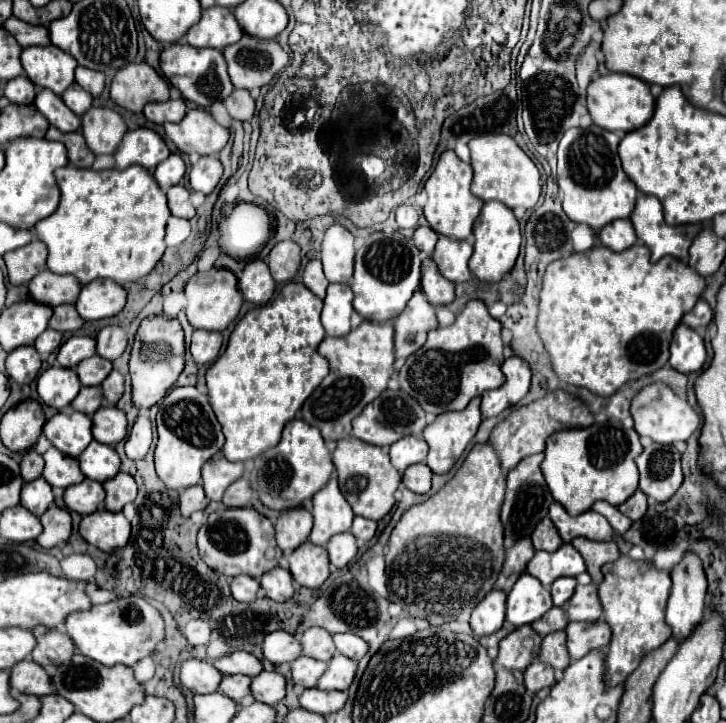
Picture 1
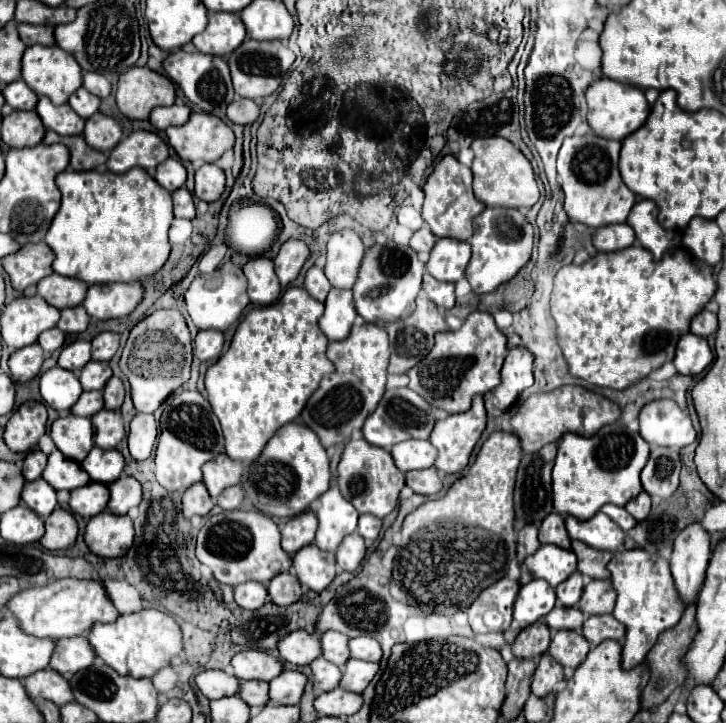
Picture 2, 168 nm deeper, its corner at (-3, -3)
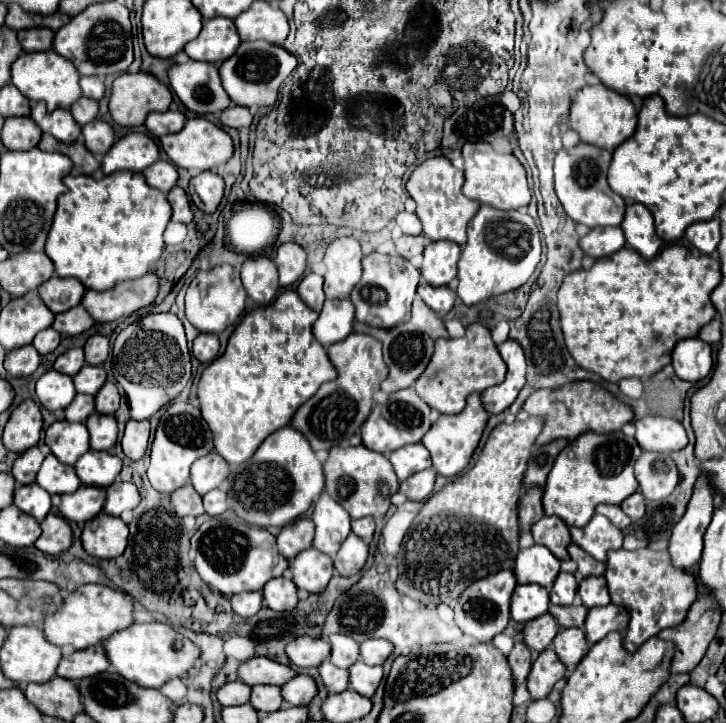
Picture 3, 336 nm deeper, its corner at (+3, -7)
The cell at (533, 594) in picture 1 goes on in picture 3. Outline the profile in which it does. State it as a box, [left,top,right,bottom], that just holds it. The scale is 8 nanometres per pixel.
[510,586,550,622]

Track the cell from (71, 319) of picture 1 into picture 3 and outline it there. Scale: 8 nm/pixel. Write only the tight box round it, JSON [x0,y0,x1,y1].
[52,306,94,336]

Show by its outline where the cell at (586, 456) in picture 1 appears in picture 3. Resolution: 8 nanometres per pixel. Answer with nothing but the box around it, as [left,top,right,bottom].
[542,430,642,526]

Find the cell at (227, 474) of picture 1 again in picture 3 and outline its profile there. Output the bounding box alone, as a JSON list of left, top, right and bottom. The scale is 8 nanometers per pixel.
[190,452,230,496]

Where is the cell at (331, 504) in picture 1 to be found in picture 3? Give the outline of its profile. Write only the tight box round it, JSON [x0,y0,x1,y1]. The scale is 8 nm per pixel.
[312,492,350,558]

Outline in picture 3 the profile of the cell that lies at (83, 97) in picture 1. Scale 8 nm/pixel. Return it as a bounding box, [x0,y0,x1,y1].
[70,96,98,126]

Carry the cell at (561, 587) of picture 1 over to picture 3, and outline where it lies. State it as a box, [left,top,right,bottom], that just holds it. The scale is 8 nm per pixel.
[550,572,578,606]

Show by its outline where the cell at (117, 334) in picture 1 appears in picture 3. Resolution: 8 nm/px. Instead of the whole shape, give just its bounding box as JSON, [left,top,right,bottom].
[84,334,110,366]

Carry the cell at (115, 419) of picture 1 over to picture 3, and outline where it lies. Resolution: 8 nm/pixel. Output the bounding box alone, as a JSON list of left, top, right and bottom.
[86,412,118,450]

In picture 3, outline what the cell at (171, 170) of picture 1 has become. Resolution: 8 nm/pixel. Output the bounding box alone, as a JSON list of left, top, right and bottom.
[142,160,178,194]

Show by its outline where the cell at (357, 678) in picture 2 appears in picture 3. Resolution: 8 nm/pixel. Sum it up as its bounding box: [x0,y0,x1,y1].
[348,662,382,696]

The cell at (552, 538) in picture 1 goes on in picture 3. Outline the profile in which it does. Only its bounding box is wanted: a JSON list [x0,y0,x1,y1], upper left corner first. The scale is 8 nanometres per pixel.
[532,516,570,560]

